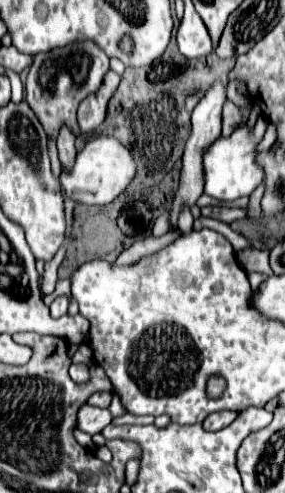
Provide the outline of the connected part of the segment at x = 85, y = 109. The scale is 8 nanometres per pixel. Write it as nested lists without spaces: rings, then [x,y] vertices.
[[[108,71],[106,79],[104,79],[104,83],[100,87],[100,91],[94,93],[94,95],[90,95],[90,97],[86,97],[80,103],[80,107],[78,107],[78,123],[80,123],[82,133],[90,133],[98,125],[104,123],[108,101],[116,93],[118,85],[120,85],[120,75],[116,75],[114,71]]]

